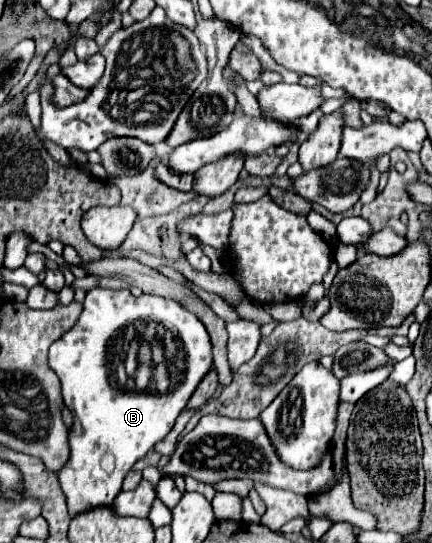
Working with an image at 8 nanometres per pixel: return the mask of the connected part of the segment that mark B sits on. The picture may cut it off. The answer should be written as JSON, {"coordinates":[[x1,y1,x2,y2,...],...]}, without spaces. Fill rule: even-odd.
{"coordinates":[[95,286,87,292,77,324,51,344,49,366,59,376,63,400,73,414,69,430,71,454,57,476,67,496,69,514,75,516,89,506,113,504,133,464,171,432,175,418,213,366,213,354,203,322,175,300,151,294,133,296,127,288,111,290],[143,320,153,320,167,328,161,326,161,338,155,338,161,346,171,344,171,332,175,332,179,340,179,360,175,360,175,372,179,372,179,376,177,380,169,380,169,386,161,392,137,392,135,372,129,368,129,334,139,334,137,326,147,326]]}

